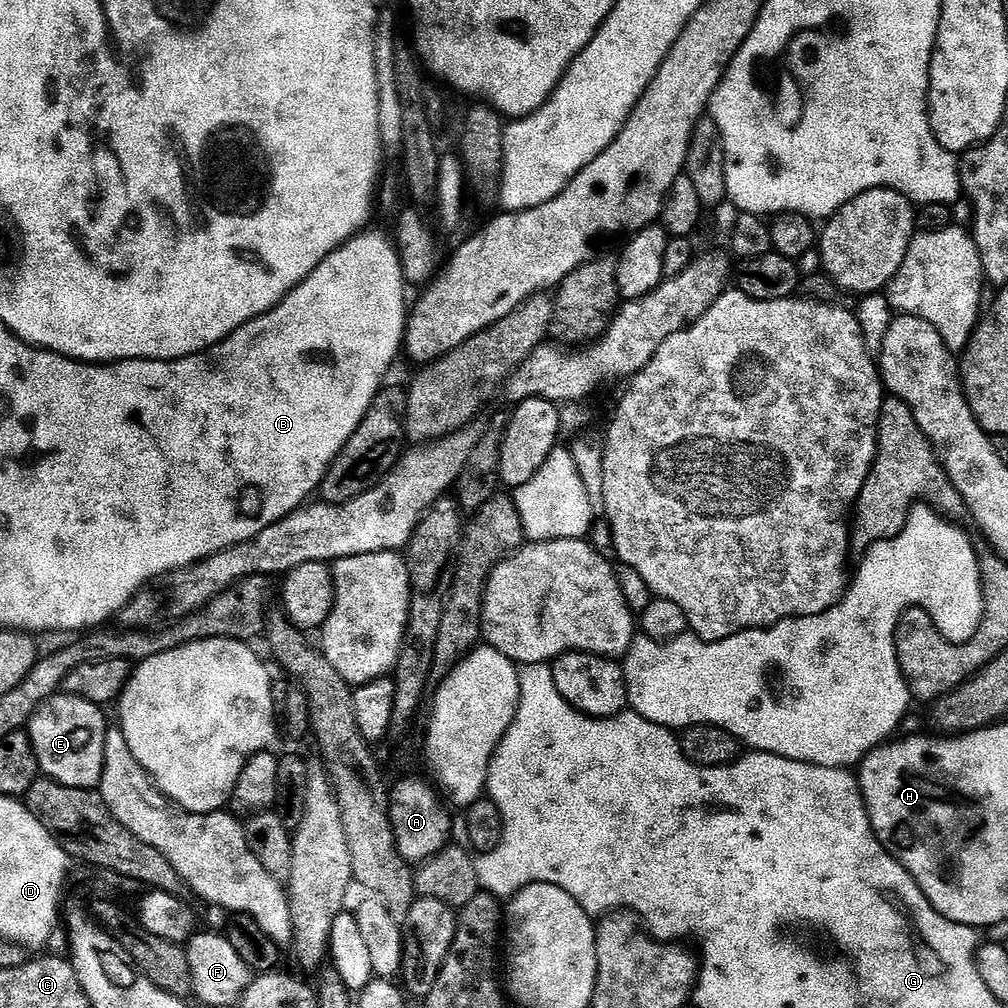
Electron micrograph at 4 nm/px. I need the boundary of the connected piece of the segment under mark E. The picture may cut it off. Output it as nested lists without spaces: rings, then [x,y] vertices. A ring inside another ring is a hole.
[[[57,694],[45,700],[26,729],[40,763],[40,772],[45,777],[75,788],[95,789],[99,785],[104,769],[106,734],[110,727],[104,712],[101,705],[77,696]]]

